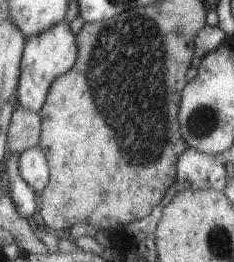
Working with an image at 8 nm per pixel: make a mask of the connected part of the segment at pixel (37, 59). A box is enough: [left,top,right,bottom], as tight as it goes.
[18,21,79,113]

